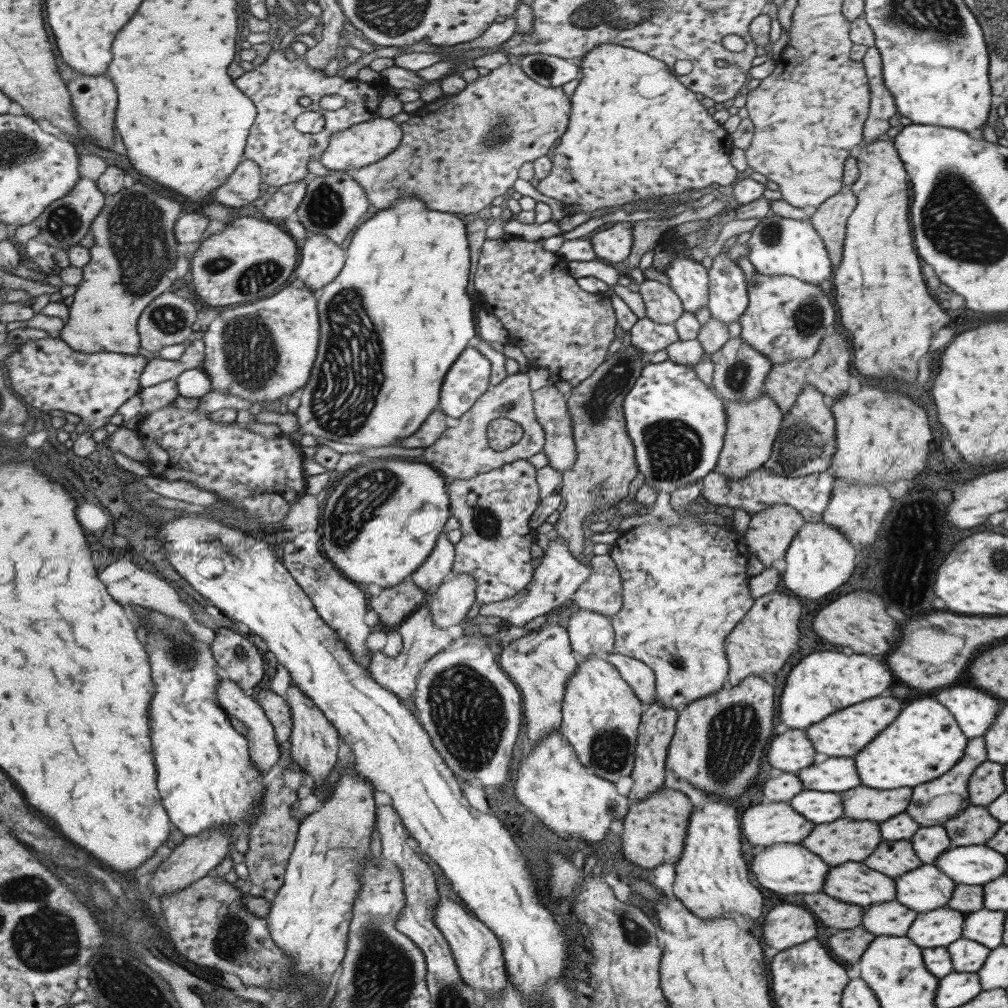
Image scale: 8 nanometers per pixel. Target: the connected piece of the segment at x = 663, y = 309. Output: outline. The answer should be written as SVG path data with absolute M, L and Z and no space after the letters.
M645 279L638 287L638 293L644 304L645 317L659 324L673 324L684 311L679 297L669 285L657 282L657 279Z

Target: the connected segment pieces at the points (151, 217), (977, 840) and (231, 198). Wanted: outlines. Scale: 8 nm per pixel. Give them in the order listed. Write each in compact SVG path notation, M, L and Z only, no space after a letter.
M137 182L133 184L131 188L123 188L111 196L104 197L104 205L101 207L101 211L97 213L93 223L89 225L88 231L93 236L93 245L88 248L89 250L89 261L82 268L82 276L79 283L75 287L75 293L73 293L73 300L68 306L68 318L67 322L62 326L59 332L59 338L63 339L73 351L81 351L81 353L96 353L96 352L117 352L127 355L136 355L139 348L138 334L136 331L136 322L141 311L149 304L150 300L157 297L159 293L168 290L174 280L167 277L167 272L174 268L175 260L177 260L178 255L181 253L180 246L175 241L174 233L172 232L172 226L177 220L181 212L181 202L173 200L173 198L167 198L167 196L161 196L157 190Z
M967 805L957 816L943 823L951 847L983 845L999 827L984 806Z
M245 158L229 174L229 180L213 190L213 198L222 205L240 207L263 194L259 190L260 172L257 164Z

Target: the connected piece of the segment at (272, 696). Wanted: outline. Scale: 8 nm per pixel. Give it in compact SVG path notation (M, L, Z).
M271 690L257 691L255 700L265 713L267 720L273 725L273 734L278 744L289 740L291 732L291 713L286 700Z

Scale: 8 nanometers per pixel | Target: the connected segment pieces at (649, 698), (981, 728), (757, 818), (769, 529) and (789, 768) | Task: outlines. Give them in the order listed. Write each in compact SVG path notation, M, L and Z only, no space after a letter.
M615 652L607 653L607 662L619 671L621 679L625 679L644 707L656 700L654 674L649 666L635 658Z
M953 686L939 690L933 694L933 698L951 712L959 730L967 739L983 736L999 713L999 704L995 698L973 688Z
M783 802L749 806L739 822L742 838L755 846L781 842L797 844L811 830L811 824Z
M771 505L750 515L743 542L750 554L768 568L773 560L784 558L793 535L803 523L803 517L789 505Z
M791 729L777 734L767 748L767 764L781 772L795 772L813 762L813 748L803 730Z

